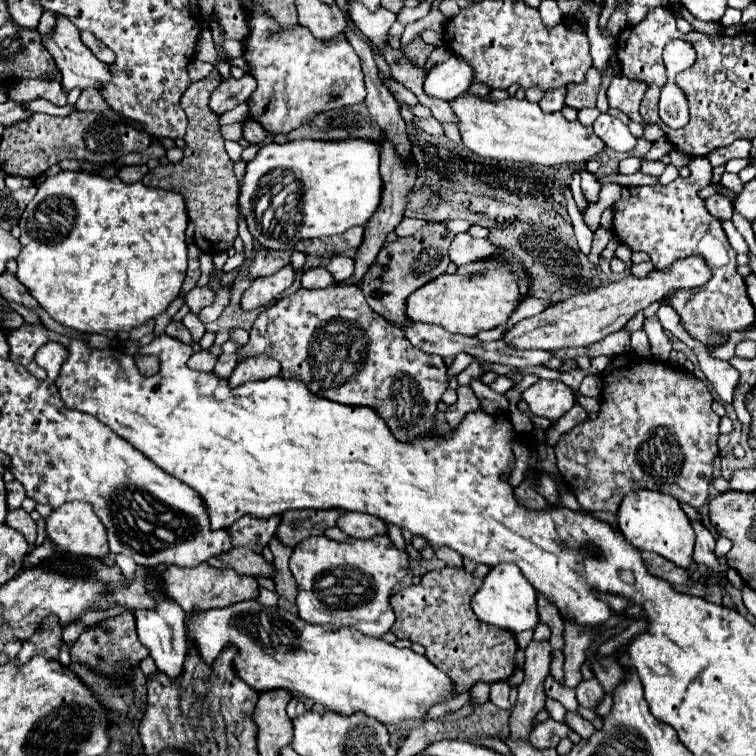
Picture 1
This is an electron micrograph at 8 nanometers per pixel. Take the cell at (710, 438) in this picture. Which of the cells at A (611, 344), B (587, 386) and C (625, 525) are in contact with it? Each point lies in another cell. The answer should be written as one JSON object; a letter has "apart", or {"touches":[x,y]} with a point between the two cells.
{"A":{"touches":[621,353]},"B":{"touches":[601,386]},"C":{"touches":[643,490]}}

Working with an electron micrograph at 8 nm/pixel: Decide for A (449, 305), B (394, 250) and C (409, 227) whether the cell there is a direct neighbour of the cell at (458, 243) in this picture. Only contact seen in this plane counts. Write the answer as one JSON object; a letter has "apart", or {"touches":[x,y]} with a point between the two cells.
{"A":{"touches":[478,259]},"B":{"touches":[449,248]},"C":"apart"}

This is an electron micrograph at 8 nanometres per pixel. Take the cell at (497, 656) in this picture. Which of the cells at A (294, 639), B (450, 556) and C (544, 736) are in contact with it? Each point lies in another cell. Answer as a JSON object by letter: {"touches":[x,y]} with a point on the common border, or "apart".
{"A":{"touches":[443,671]},"B":{"touches":[453,567]},"C":"apart"}

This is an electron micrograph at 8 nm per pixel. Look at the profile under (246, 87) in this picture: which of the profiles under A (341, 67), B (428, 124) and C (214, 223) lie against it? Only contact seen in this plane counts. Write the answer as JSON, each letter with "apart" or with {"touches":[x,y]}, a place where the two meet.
{"A":{"touches":[256,84]},"B":"apart","C":{"touches":[211,96]}}

